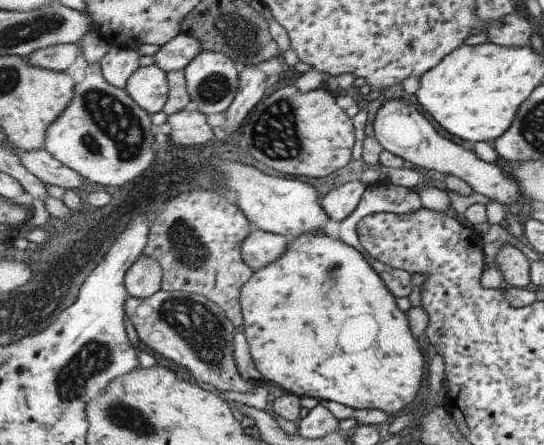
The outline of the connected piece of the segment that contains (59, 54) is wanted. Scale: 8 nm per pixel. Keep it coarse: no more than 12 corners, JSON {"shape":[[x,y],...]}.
{"shape":[[80,43],[41,48],[28,56],[36,68],[65,72],[76,64]]}

